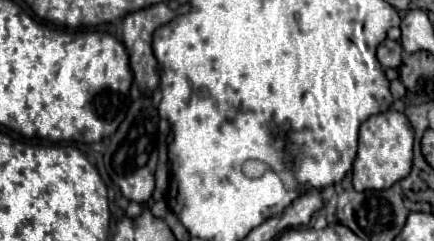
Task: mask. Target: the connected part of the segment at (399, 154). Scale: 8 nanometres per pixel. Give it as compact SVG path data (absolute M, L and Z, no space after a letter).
M387 110L375 114L361 124L359 150L353 162L353 186L357 190L385 190L409 174L413 160L413 128L405 114Z

